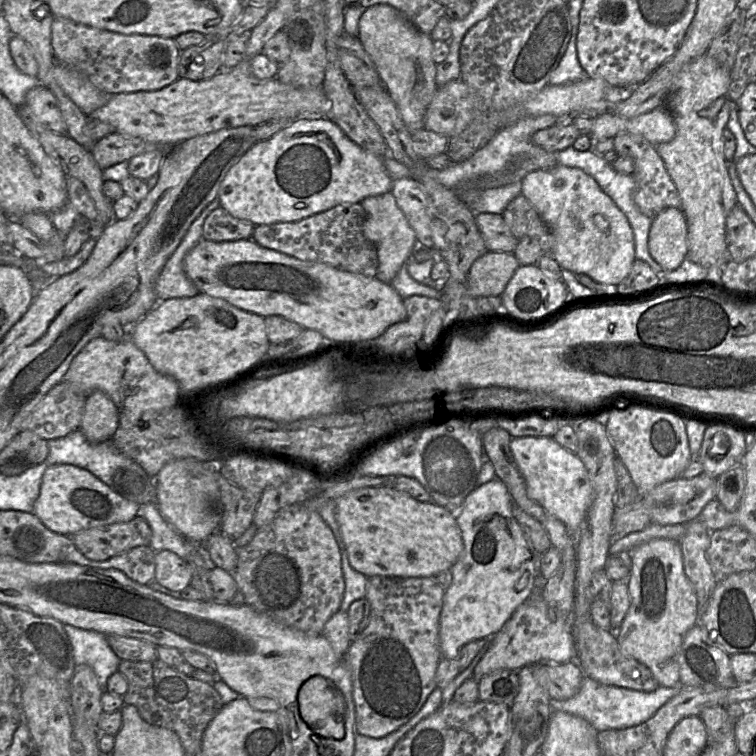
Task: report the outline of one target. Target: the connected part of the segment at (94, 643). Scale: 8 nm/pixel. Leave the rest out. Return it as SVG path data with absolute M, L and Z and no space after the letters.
M64 624L64 630L71 642L76 665L90 666L102 689L107 681L118 670L121 659L109 646L107 637L101 633L84 630Z

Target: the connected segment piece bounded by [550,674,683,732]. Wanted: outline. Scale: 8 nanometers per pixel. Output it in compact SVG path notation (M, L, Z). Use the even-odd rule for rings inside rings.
M585 676L579 692L568 700L550 700L552 710L563 711L589 722L598 732L611 729L625 729L649 720L662 706L676 696L683 686L659 687L653 692L635 691L608 686Z

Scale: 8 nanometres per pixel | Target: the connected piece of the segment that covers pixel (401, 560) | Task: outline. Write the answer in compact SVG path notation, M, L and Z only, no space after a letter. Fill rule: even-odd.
M392 486L364 487L345 494L336 502L336 518L339 524L341 538L345 545L350 565L353 569L367 577L376 575L400 578L436 577L440 572L451 569L463 551L461 531L455 520L454 511L450 511L447 508L441 507L433 502L420 502L407 493L396 490Z

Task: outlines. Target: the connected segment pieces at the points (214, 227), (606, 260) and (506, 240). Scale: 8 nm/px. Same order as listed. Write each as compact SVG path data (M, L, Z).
M223 208L213 210L203 225L203 239L213 242L247 240L252 237L255 225L233 217Z
M555 165L526 174L521 194L538 211L554 237L553 258L562 269L587 275L600 284L618 285L631 272L635 258L634 234L625 214L605 194L598 183L579 168Z
M476 213L475 221L488 251L515 251L519 240L511 233L501 214Z

